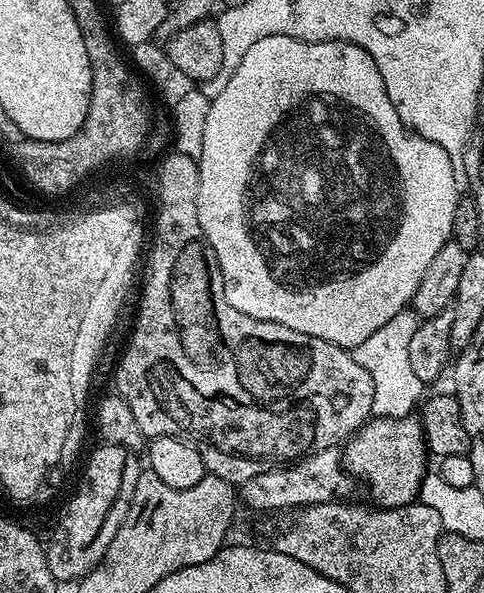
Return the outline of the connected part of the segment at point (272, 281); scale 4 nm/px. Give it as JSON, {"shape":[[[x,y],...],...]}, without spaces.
{"shape":[[[263,36],[263,40],[251,44],[247,48],[247,53],[243,55],[243,60],[239,60],[239,68],[227,80],[227,88],[219,92],[219,96],[211,99],[210,111],[207,112],[206,127],[203,128],[202,156],[199,161],[201,168],[201,179],[199,180],[199,224],[203,228],[203,239],[215,259],[215,266],[221,269],[221,278],[225,281],[225,302],[231,308],[251,316],[255,320],[267,320],[275,324],[287,324],[287,328],[295,328],[295,332],[303,332],[307,336],[322,338],[328,342],[334,342],[337,346],[346,348],[361,348],[376,330],[381,330],[401,309],[408,307],[415,296],[415,288],[424,280],[427,267],[431,265],[431,260],[439,253],[439,248],[443,248],[453,238],[453,221],[455,220],[455,204],[459,197],[459,187],[455,184],[455,172],[451,168],[451,160],[439,144],[419,136],[409,127],[399,120],[399,112],[395,112],[395,104],[391,104],[391,96],[387,96],[387,88],[383,84],[383,76],[379,74],[379,68],[375,60],[363,48],[359,48],[350,42],[304,42],[291,36]]]}

